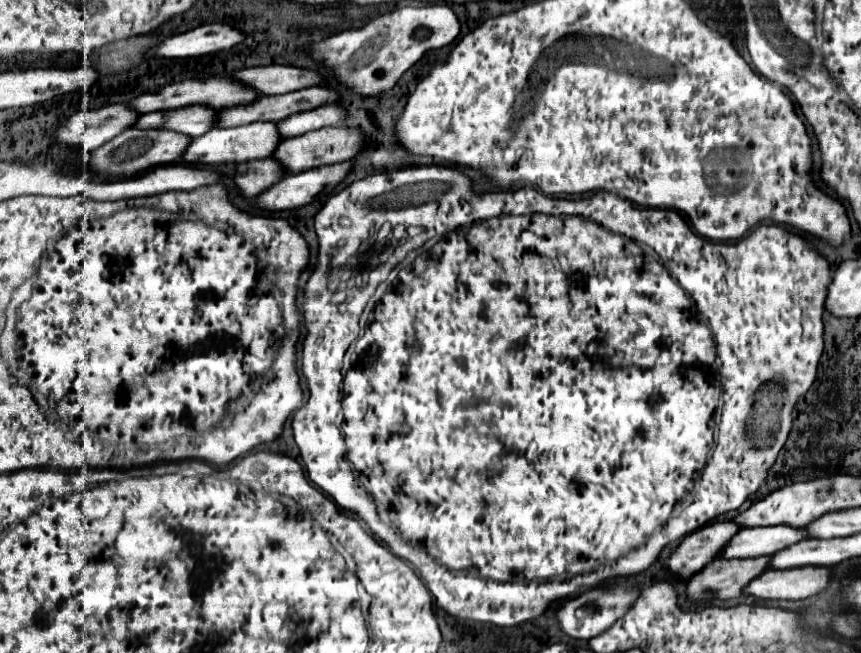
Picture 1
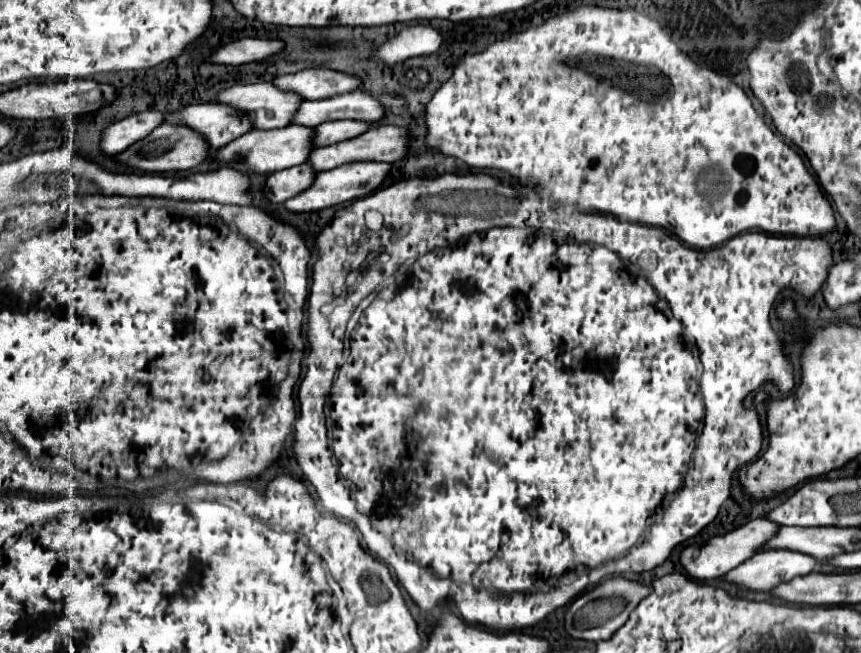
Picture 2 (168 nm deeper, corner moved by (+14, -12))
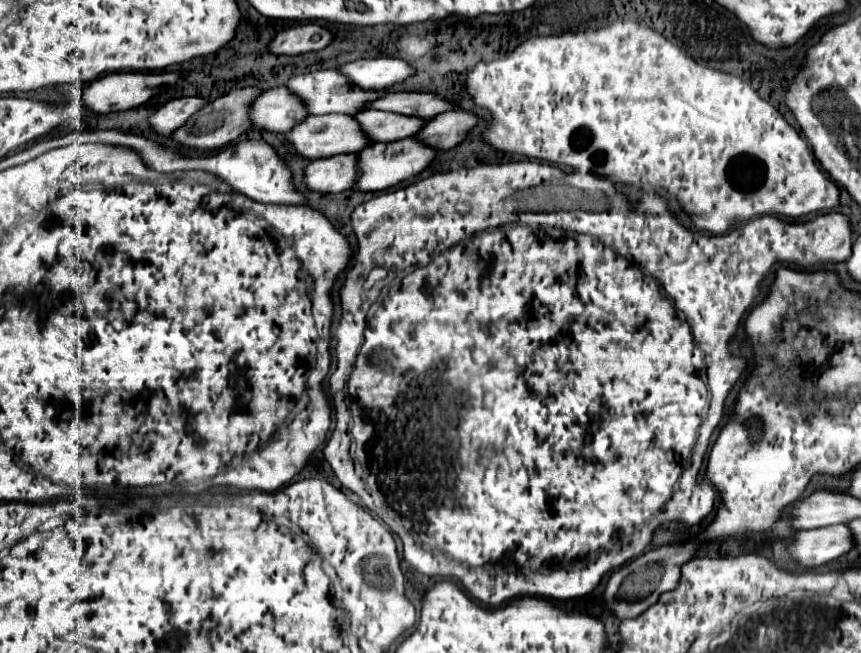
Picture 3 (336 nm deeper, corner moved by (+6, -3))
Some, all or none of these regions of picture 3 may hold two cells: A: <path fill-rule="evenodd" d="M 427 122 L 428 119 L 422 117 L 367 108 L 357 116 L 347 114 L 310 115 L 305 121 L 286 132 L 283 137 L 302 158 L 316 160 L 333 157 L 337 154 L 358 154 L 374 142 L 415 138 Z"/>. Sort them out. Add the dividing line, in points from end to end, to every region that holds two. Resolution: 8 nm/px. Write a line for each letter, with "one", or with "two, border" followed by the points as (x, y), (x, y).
A: two, border (356, 116), (355, 118), (360, 128), (374, 141)

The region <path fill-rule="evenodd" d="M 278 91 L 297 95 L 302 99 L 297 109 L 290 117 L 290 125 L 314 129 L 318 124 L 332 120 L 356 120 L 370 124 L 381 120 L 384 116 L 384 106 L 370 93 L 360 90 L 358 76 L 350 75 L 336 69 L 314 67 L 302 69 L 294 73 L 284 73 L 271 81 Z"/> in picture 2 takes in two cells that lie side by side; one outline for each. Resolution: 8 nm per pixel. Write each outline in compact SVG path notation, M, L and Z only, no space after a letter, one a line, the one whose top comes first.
M314 67L294 73L284 73L271 81L278 91L297 95L304 100L321 100L360 89L358 76L336 69Z
M358 89L354 92L341 94L321 100L304 100L298 104L297 109L290 117L290 125L298 127L309 127L314 129L318 124L332 120L356 120L368 122L370 124L381 120L384 116L384 106L378 102L378 99L370 93Z

